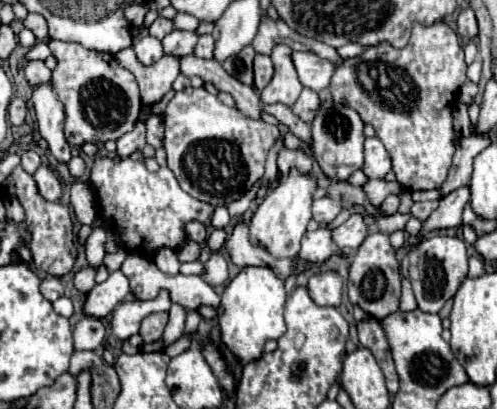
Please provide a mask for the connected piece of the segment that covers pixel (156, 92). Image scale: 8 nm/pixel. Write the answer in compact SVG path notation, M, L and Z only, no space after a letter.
M133 49L119 51L115 59L135 75L141 89L141 99L147 105L153 105L167 91L171 91L173 81L179 75L179 57L173 57L173 55L163 55L159 61L155 61L149 67L137 61L137 55Z

